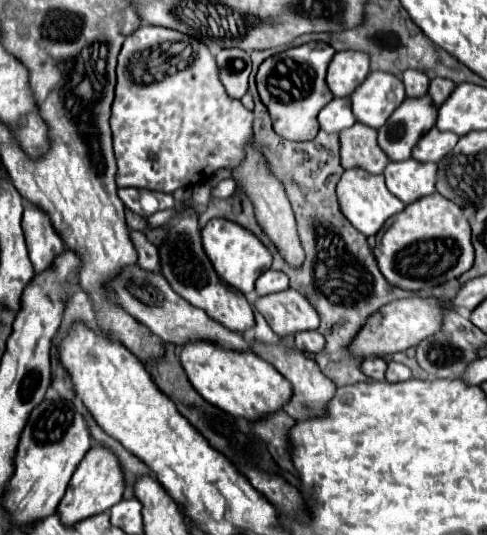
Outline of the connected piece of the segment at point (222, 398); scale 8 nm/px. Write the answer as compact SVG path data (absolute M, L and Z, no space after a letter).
M190 341L180 353L180 363L194 385L194 389L218 409L254 421L262 415L282 409L282 405L292 397L290 383L270 365L262 361L254 351L236 353L234 349L222 349L220 345L206 345L206 341Z

